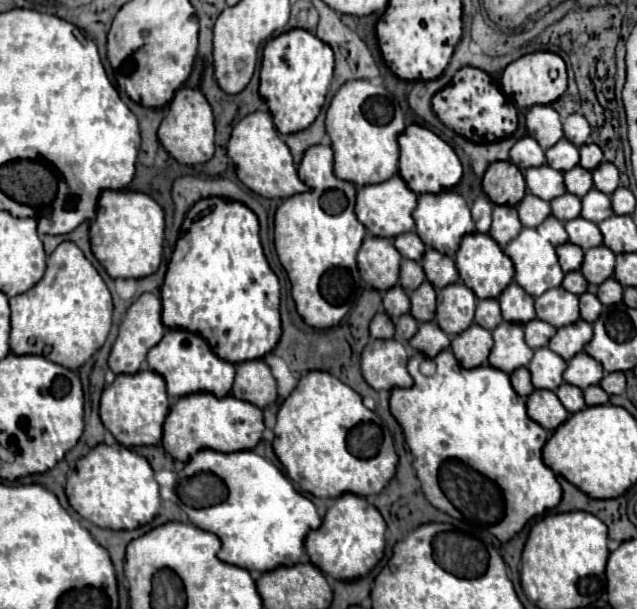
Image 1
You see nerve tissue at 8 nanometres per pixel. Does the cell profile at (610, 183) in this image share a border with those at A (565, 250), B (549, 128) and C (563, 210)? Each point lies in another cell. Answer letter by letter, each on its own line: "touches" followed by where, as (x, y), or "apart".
A: apart
B: apart
C: apart

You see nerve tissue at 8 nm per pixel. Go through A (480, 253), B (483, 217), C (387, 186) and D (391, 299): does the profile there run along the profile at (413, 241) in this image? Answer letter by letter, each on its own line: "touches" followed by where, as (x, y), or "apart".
A: apart
B: apart
C: touches (403, 232)
D: apart

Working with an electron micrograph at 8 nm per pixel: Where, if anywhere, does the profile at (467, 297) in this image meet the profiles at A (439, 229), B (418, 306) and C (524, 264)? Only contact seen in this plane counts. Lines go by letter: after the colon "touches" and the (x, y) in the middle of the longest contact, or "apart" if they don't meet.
A: apart
B: touches (435, 305)
C: apart

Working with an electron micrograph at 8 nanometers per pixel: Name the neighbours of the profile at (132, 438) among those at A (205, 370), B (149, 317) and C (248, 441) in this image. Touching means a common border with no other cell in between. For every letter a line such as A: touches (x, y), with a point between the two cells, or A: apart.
A: touches (164, 380)
B: touches (129, 373)
C: touches (164, 422)

